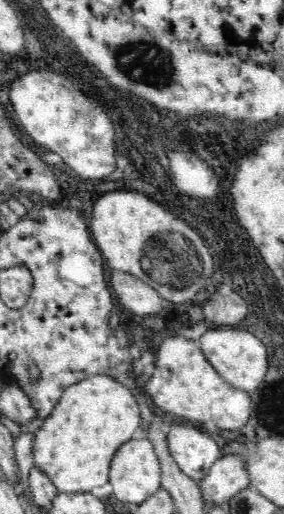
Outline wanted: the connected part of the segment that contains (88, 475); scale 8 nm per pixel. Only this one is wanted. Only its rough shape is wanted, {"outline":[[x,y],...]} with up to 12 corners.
{"outline":[[107,374],[68,385],[36,432],[59,490],[110,479],[138,435],[131,389]]}

